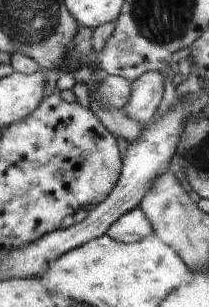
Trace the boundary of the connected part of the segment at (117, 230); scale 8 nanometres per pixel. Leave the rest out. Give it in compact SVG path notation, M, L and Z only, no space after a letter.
M140 207L116 220L105 234L119 242L136 243L153 234L153 225Z

